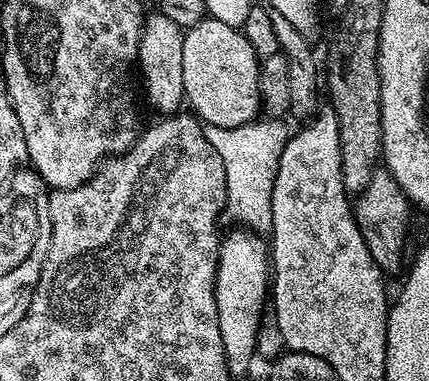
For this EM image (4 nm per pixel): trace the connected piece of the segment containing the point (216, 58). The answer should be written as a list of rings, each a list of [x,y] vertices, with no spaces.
[[[210,18],[202,20],[197,26],[186,29],[183,34],[183,49],[181,50],[181,74],[183,75],[183,95],[186,103],[191,103],[190,111],[204,125],[213,128],[236,128],[242,124],[250,124],[260,115],[261,112],[261,60],[260,57],[255,57],[255,48],[249,41],[243,37],[244,33],[240,29],[233,26],[225,26],[225,22],[217,22]]]

